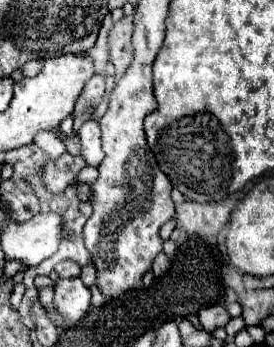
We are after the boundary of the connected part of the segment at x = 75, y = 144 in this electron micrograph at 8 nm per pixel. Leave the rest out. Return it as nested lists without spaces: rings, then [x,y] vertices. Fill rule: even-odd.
[[[58,129],[58,135],[62,137],[64,145],[66,145],[66,151],[68,153],[74,153],[74,155],[80,155],[80,139],[76,135],[64,135],[60,129]]]

